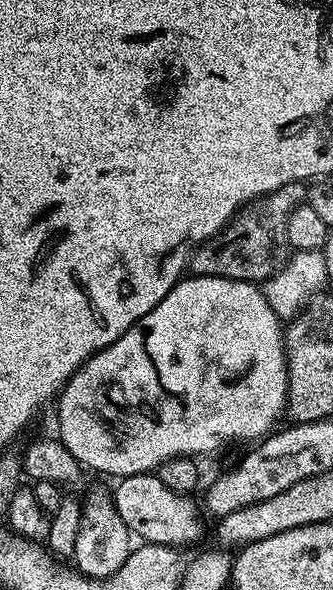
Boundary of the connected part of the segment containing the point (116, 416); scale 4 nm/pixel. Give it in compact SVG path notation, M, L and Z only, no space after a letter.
M220 276L183 277L148 312L139 322L127 328L114 342L106 343L102 350L97 350L91 358L86 359L75 370L74 375L66 382L66 387L56 399L58 406L57 437L64 448L72 454L82 468L95 470L98 474L115 474L115 479L130 477L133 474L149 474L157 471L164 460L199 456L198 454L214 454L221 446L229 442L246 442L254 444L266 437L283 421L288 410L288 372L286 371L286 343L284 341L284 326L276 312L268 304L263 291L253 282L241 282Z

